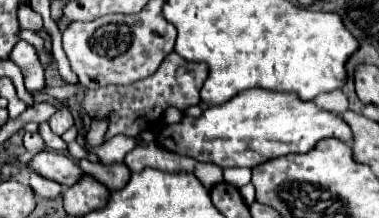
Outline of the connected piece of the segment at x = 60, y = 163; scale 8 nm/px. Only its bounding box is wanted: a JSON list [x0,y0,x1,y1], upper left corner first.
[26,151,82,187]

